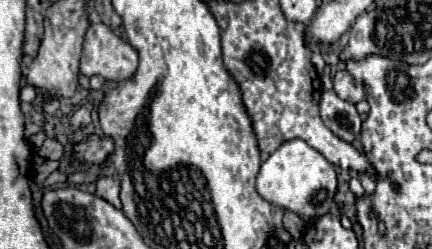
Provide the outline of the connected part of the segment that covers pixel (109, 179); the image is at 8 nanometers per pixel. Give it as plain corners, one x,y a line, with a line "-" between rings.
101,176
101,178
95,182
95,186
97,186
97,196
105,198
105,200
107,200
109,204
113,204
117,210
123,208
121,198
119,198
119,188
121,188
121,184
119,184
117,178
113,178
113,176

